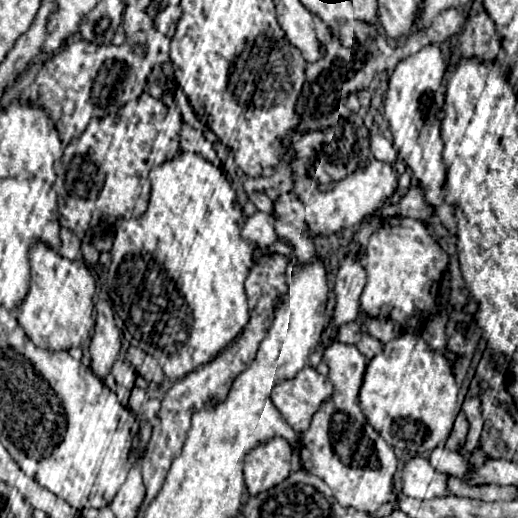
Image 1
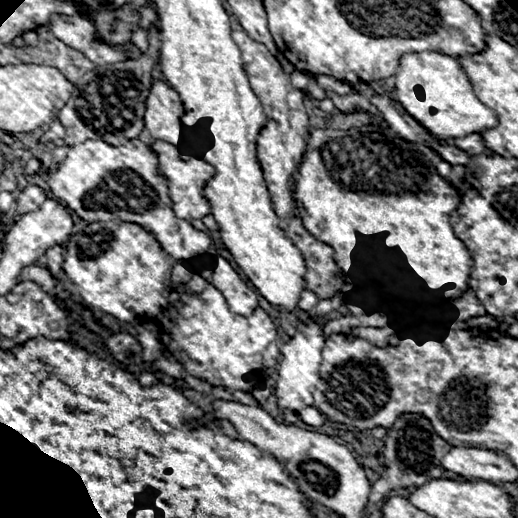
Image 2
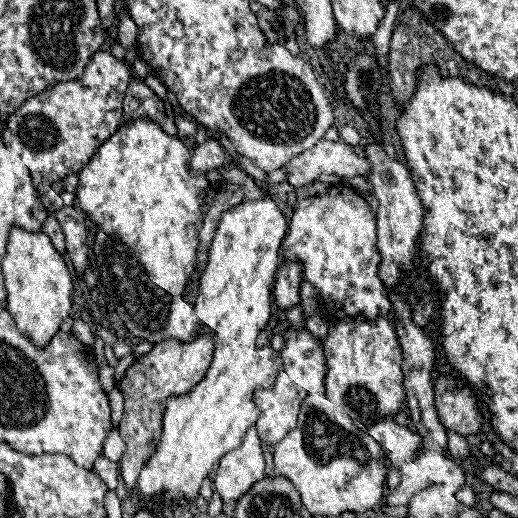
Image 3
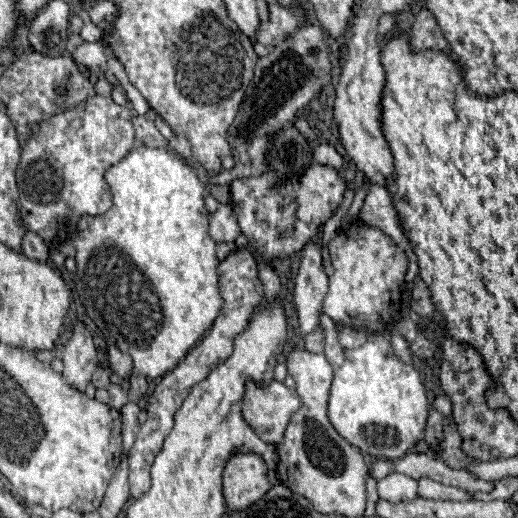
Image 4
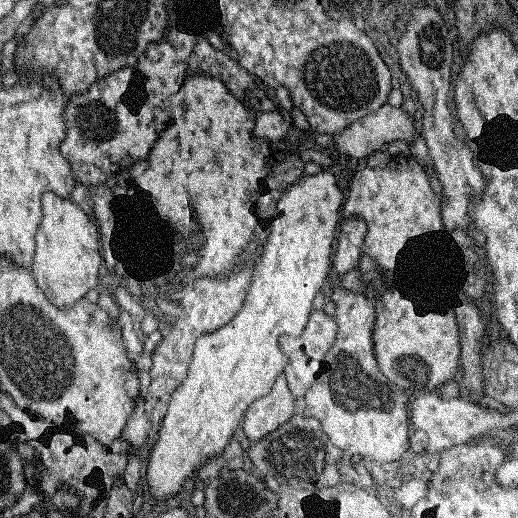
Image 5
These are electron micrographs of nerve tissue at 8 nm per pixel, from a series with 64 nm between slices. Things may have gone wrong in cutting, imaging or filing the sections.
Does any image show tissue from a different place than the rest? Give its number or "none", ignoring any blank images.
none

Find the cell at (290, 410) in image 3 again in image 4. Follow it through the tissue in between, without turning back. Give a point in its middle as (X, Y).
(268, 409)

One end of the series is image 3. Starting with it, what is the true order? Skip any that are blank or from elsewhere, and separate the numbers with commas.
3, 5, 2, 1, 4

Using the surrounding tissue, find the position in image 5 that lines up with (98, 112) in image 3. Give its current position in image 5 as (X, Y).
(159, 108)

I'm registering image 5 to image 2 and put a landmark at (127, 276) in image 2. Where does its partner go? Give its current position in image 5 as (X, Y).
(413, 322)

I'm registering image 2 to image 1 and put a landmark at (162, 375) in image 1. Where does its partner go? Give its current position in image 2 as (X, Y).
(322, 127)

